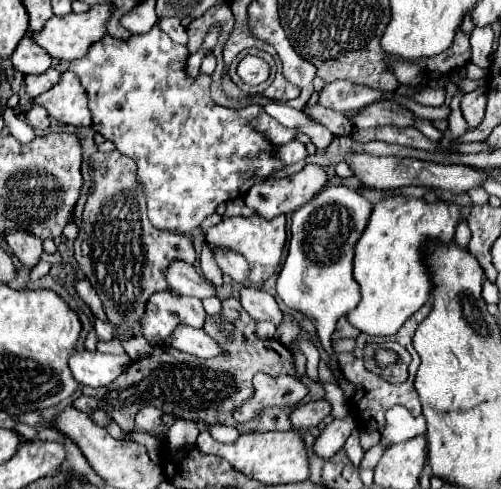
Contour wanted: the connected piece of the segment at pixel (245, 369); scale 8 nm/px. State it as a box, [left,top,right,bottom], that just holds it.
[82,298,296,432]

